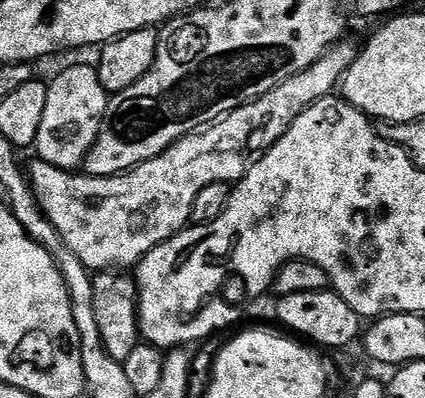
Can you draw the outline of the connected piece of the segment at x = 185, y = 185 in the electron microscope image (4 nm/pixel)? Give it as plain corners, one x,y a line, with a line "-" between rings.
343,39
339,41
337,45
333,45
333,47
329,49
329,51
326,52
326,54
324,54
324,56
321,57
319,61
314,63
312,67
308,67
302,73
292,75
292,79
288,79
284,83
280,83
280,87
276,87
272,91
268,91
268,95
264,95
263,97
260,98
260,100
253,101
252,103
248,103
244,107
240,107
236,111
232,111
231,113
228,114
227,117
223,117
222,120
215,121
214,124
208,125
206,126
206,128
198,130
197,133
190,133
189,135
187,135
187,137
182,137
180,140
176,142
175,145
165,149
165,151
163,151
156,159
152,159
151,161
145,161
142,165
136,166
128,173
119,173
117,177
91,177
82,171
71,171
68,169
61,169
60,167
52,167
52,163
44,163
43,161
37,159
31,160
32,161
31,165
28,165
28,176
30,179
30,188
33,189
34,191
34,198
37,199
38,206
40,206
40,208
42,209
42,213
48,219
48,223
52,223
52,227
56,227
56,231
61,235
62,242
68,247
68,251
72,251
72,255
76,255
76,259
80,259
80,263
84,263
84,267
86,269
89,269
91,271
126,271
126,268
128,268
129,265
130,268
137,266
138,262
144,259
144,255
148,255
148,251
152,251
156,247
160,247
160,243
164,243
168,239
172,239
173,237
175,237
176,234
182,232
183,229
187,228
187,226
191,224
190,216
192,215
192,203
196,203
196,195
200,195
200,191
204,191
204,187
209,187
209,185
212,183
237,183
241,181
242,178
246,176
247,169
249,169
251,165
256,164
256,162
258,162
258,158
261,157
262,154
267,153
268,150
270,150
272,146
274,146
274,144
277,143
283,137
283,135
285,135
285,133
288,131
288,127
292,127
292,123
295,121
297,117
300,116
300,114
302,114
303,111
305,111
308,107
312,107
312,103
316,103
320,99
324,99
325,97
331,96
331,94
333,94
335,90
339,88
343,76
346,74
347,71
350,70
350,68
352,67
352,63
358,58
359,52
360,52
359,46
357,44
354,46
353,43
350,42
350,39

